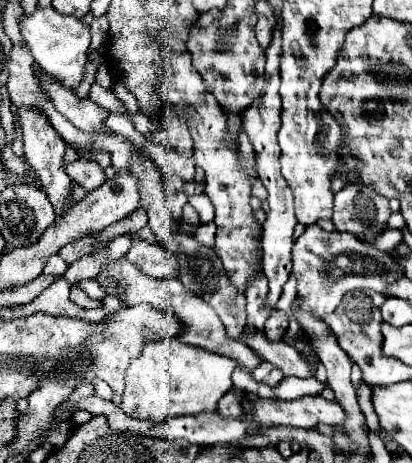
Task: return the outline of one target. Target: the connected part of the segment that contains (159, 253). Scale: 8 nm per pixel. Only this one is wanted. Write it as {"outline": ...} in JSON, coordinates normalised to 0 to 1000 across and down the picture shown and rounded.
{"outline":[[[323,510],[323,531],[308,544],[308,557],[367,600],[434,600],[439,596],[439,579],[425,549],[400,540],[391,527],[342,523],[333,510]]]}

